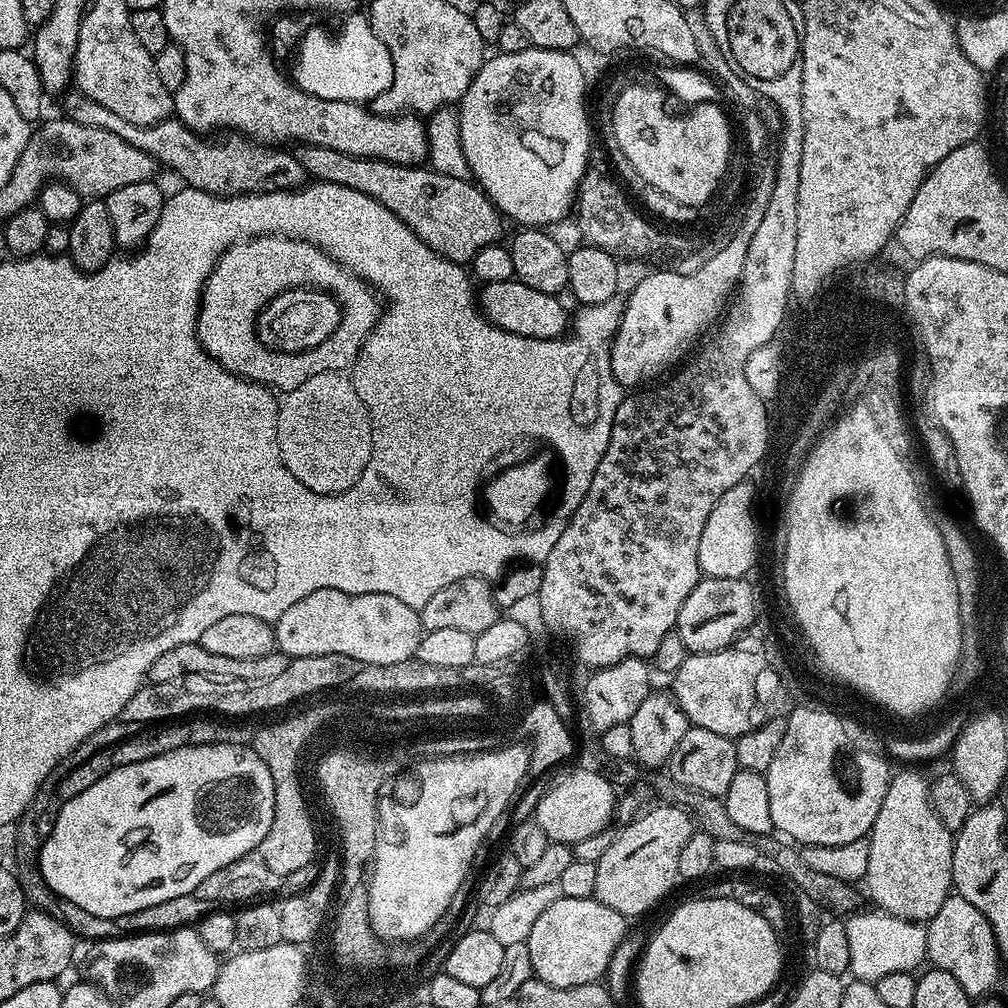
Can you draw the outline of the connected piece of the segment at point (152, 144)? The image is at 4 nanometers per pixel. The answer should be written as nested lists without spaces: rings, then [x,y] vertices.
[[[79,90],[69,91],[63,100],[63,115],[67,119],[118,134],[122,142],[130,142],[130,146],[150,154],[157,165],[164,167],[165,164],[170,171],[177,172],[189,188],[215,196],[246,196],[258,192],[291,192],[305,183],[302,166],[291,151],[257,144],[243,134],[224,134],[221,140],[208,140],[212,138],[202,138],[201,133],[190,130],[175,118],[150,126],[138,126],[134,122],[126,122],[126,118],[118,118],[114,110],[106,110],[106,106],[94,102]]]

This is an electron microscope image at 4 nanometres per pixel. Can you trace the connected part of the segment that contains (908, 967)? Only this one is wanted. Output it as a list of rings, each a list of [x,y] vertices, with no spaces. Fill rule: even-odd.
[[[861,910],[847,917],[844,929],[850,938],[850,972],[855,979],[874,982],[886,974],[915,973],[925,963],[927,927],[915,920],[903,920],[889,912]]]

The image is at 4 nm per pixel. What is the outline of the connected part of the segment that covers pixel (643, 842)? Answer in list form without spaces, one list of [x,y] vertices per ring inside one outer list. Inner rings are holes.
[[[663,802],[657,805],[657,808],[649,812],[641,811],[635,818],[629,819],[625,823],[629,824],[613,835],[606,854],[602,854],[596,863],[595,899],[610,906],[610,910],[618,910],[618,914],[626,918],[650,911],[678,884],[678,857],[682,855],[682,846],[690,842],[694,831],[694,821],[685,809]]]

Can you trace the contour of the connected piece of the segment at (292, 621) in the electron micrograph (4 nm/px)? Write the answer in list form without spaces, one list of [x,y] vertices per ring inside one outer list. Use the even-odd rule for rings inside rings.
[[[314,590],[306,598],[294,602],[280,620],[275,621],[276,646],[290,658],[314,654],[346,654],[361,664],[390,666],[390,662],[406,662],[416,655],[416,647],[422,635],[420,613],[415,608],[390,598],[390,594],[358,594],[351,596],[342,590]]]

